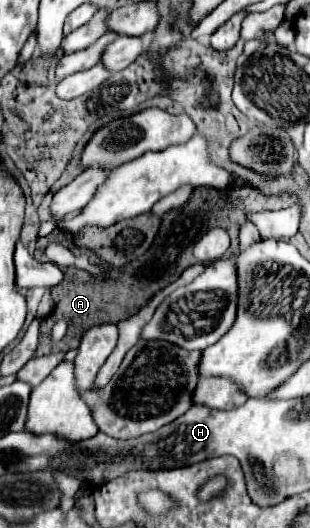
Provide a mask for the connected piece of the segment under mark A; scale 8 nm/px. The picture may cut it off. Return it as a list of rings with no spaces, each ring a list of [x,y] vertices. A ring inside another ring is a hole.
[[[239,180],[237,188],[231,188],[227,198],[221,196],[217,190],[197,188],[191,194],[191,198],[179,210],[175,208],[175,210],[171,210],[163,216],[157,238],[155,238],[153,246],[147,250],[147,254],[143,254],[139,270],[129,270],[129,276],[117,276],[117,270],[111,270],[109,290],[117,290],[117,292],[103,292],[103,278],[89,276],[89,284],[87,284],[85,270],[63,268],[65,280],[57,288],[51,290],[51,298],[53,298],[55,306],[53,306],[53,312],[49,314],[49,318],[41,320],[39,346],[35,350],[35,356],[43,356],[43,354],[49,354],[49,350],[55,350],[55,344],[51,344],[51,330],[47,330],[47,328],[51,328],[57,320],[67,322],[67,334],[65,334],[65,340],[61,342],[61,350],[67,352],[67,350],[73,350],[73,348],[79,346],[81,334],[85,330],[89,330],[91,326],[107,324],[107,322],[117,324],[123,318],[133,316],[141,306],[147,304],[147,298],[151,298],[151,294],[165,288],[169,282],[175,282],[185,268],[189,268],[191,264],[197,262],[191,254],[191,248],[205,234],[205,230],[225,228],[231,236],[231,252],[237,252],[237,248],[239,248],[237,230],[245,222],[245,212],[281,210],[281,208],[287,208],[287,206],[293,206],[291,196],[283,194],[283,196],[265,200],[257,190],[249,188],[241,180]]]

